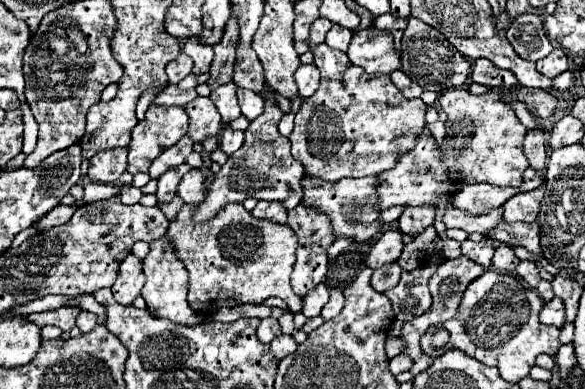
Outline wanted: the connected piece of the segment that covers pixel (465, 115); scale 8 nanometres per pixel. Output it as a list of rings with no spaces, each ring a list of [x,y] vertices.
[[[499,87],[489,89],[483,95],[473,95],[461,88],[443,91],[440,96],[441,108],[449,121],[459,123],[459,129],[449,127],[443,145],[439,145],[425,127],[423,137],[419,137],[415,149],[411,153],[405,153],[393,169],[379,175],[379,209],[387,209],[393,205],[429,205],[437,209],[441,195],[447,195],[449,199],[443,213],[443,223],[447,227],[457,227],[467,233],[481,235],[491,231],[491,227],[495,227],[503,217],[501,207],[481,215],[471,215],[453,205],[453,195],[471,183],[519,187],[523,181],[523,171],[529,167],[527,157],[523,153],[525,127],[517,119],[513,107],[503,101],[501,93],[509,93],[511,99],[523,101],[529,107],[529,111],[539,119],[551,117],[559,107],[557,97],[553,97],[549,91],[529,87]]]

